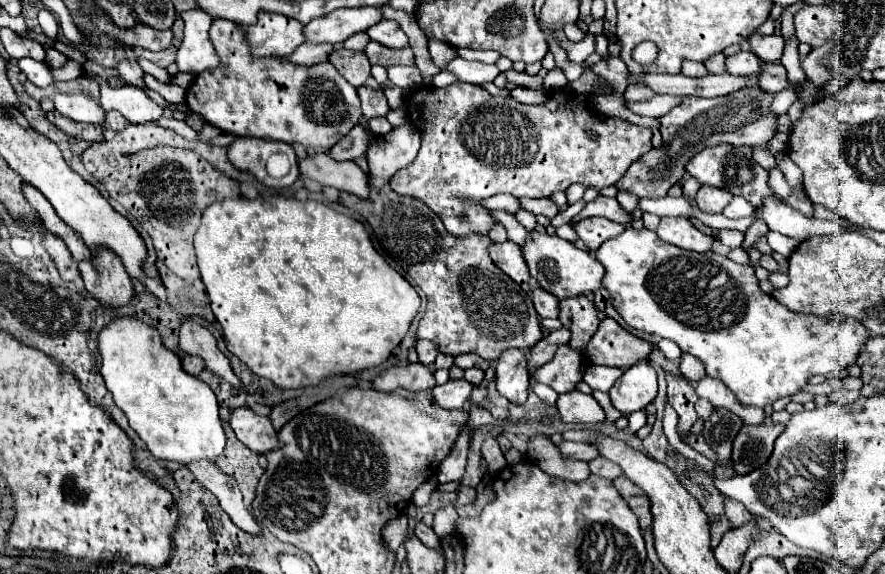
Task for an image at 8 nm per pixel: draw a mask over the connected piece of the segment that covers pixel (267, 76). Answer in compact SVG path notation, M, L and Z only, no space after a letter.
M215 19L209 31L211 43L227 69L199 73L185 91L187 107L223 133L251 135L285 143L303 143L307 149L331 149L361 119L357 89L343 79L331 63L313 67L287 65L283 57L259 61L247 53L247 41L233 21Z

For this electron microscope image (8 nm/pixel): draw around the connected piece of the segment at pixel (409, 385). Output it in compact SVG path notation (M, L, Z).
M411 363L405 367L395 365L381 371L371 385L377 391L393 391L397 387L403 387L407 391L425 391L435 387L435 377L425 365Z

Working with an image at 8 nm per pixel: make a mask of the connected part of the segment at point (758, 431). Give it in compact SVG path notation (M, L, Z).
M743 425L733 441L733 469L739 475L751 473L767 463L773 453L775 439L783 433L785 425Z

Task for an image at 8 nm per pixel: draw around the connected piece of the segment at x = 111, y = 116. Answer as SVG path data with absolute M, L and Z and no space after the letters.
M111 110L107 112L107 117L105 119L106 129L117 132L121 131L127 124L129 124L129 122L118 111Z

